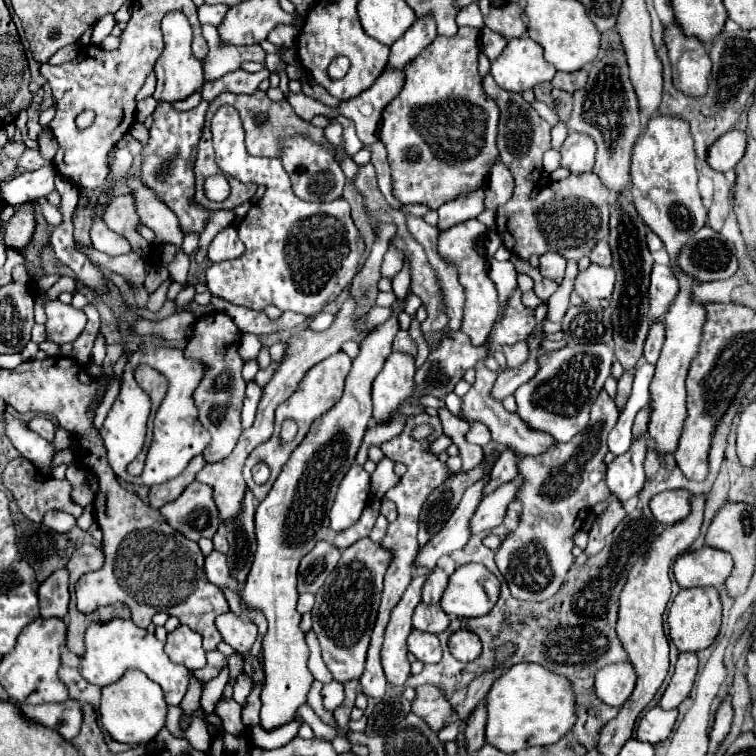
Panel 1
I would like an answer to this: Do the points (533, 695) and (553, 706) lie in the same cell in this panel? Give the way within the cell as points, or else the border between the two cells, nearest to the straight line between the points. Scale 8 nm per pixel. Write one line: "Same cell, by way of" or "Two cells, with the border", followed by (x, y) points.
Same cell, by way of (543, 702)

